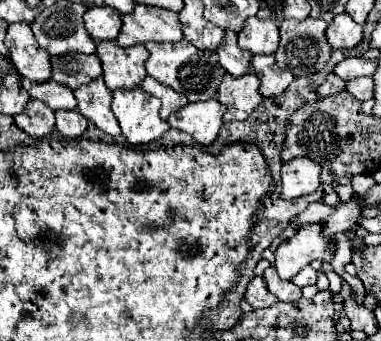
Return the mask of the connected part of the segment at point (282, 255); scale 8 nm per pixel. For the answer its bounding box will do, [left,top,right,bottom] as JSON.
[276,224,332,280]

